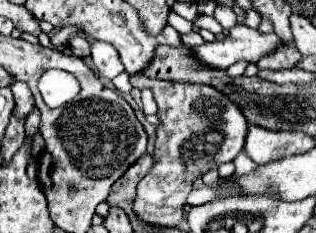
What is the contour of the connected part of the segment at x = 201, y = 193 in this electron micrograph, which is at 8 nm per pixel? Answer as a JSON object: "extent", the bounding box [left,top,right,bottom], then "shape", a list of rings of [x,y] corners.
{"extent":[188,187,218,205],"shape":[[[196,187],[194,189],[194,193],[190,193],[190,197],[188,197],[188,205],[204,205],[204,203],[210,203],[212,199],[216,199],[218,197],[218,193],[214,191],[214,189],[210,189],[210,187]]]}

